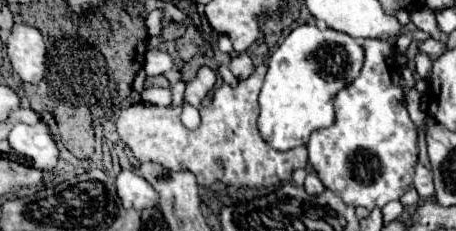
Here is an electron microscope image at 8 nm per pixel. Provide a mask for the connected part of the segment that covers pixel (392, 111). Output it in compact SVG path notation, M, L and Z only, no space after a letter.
M365 39L365 65L361 75L335 97L335 123L327 129L319 129L311 133L307 143L309 163L319 175L321 183L343 197L349 205L363 205L369 211L375 207L383 207L389 201L401 199L413 181L413 167L417 163L417 133L415 125L409 119L403 89L399 85L399 67L395 61L395 47L381 39Z

